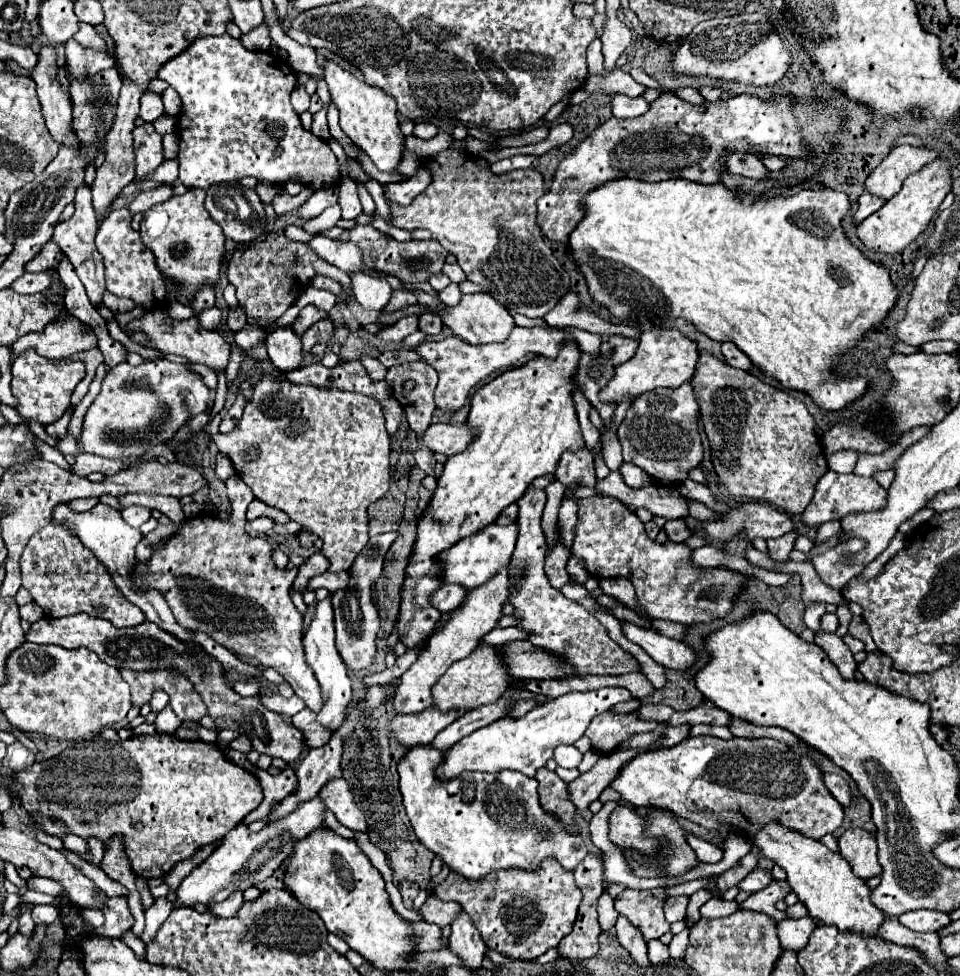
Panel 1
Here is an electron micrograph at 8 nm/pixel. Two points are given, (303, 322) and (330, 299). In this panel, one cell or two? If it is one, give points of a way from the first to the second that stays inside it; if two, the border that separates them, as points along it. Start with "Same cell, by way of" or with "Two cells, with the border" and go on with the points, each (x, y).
Two cells, with the border (296, 322), (300, 310), (302, 310), (302, 308), (305, 308), (307, 305), (314, 305), (318, 310), (321, 310), (325, 313), (330, 313)

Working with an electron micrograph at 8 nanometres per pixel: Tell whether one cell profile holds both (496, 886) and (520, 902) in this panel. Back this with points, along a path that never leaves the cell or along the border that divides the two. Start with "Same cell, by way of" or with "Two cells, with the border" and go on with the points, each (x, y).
Same cell, by way of (498, 890), (510, 903)

